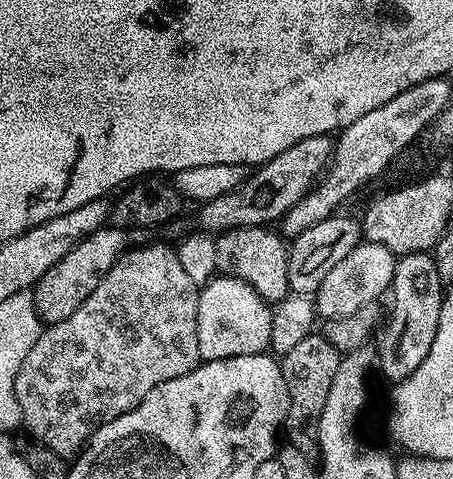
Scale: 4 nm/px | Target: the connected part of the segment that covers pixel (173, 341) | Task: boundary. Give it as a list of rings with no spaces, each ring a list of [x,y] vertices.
[[[162,243],[137,247],[118,258],[104,281],[92,289],[92,297],[72,317],[64,317],[64,321],[51,323],[43,330],[16,377],[24,431],[34,438],[35,444],[47,447],[67,461],[81,455],[97,427],[136,409],[152,389],[164,385],[164,381],[184,377],[202,359],[196,337],[199,288],[184,273],[177,250]]]

